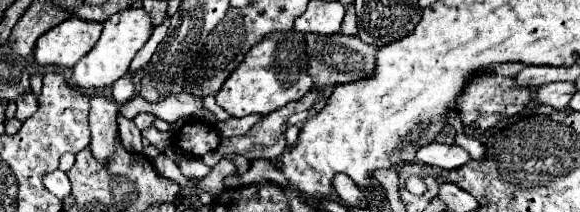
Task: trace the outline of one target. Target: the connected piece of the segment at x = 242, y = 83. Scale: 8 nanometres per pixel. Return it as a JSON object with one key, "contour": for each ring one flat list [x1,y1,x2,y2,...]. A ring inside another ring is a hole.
{"contour":[[275,32,263,42,253,46,239,68,225,80,223,88,215,96,217,104,233,118,243,118,247,114,269,114,287,106,289,102,301,100,313,90,313,80,307,74,307,54,305,40,299,32]]}

